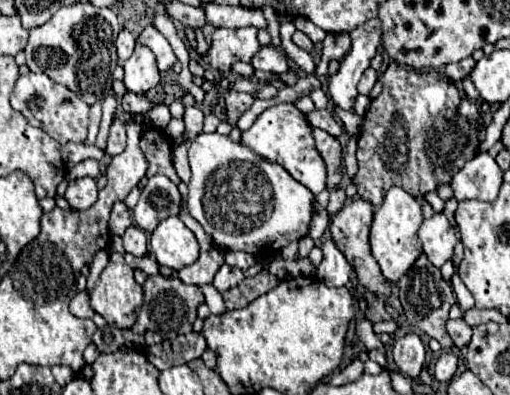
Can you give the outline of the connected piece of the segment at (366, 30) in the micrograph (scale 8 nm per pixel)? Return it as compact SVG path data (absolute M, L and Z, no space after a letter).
M377 18L367 20L363 26L351 30L349 36L351 36L351 50L341 60L339 72L329 76L327 82L331 100L343 110L353 108L357 98L357 82L369 68L369 62L381 44L379 20Z

